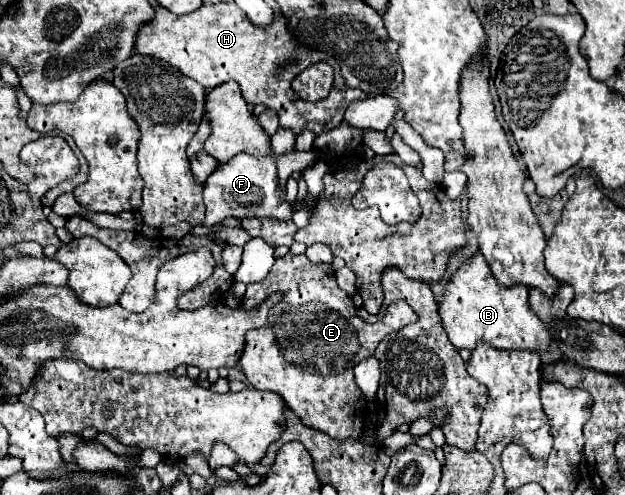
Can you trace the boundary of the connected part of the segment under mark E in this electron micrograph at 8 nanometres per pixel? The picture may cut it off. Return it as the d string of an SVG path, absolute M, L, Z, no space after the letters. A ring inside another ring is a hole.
M306 255L276 259L266 279L248 285L242 307L253 309L276 291L284 291L284 297L270 309L264 327L246 333L240 369L256 389L278 393L308 427L340 441L360 439L366 399L354 383L354 363L374 355L376 345L394 329L416 321L416 313L408 303L394 301L384 319L374 325L362 321L348 293L338 287L332 265L314 265Z

